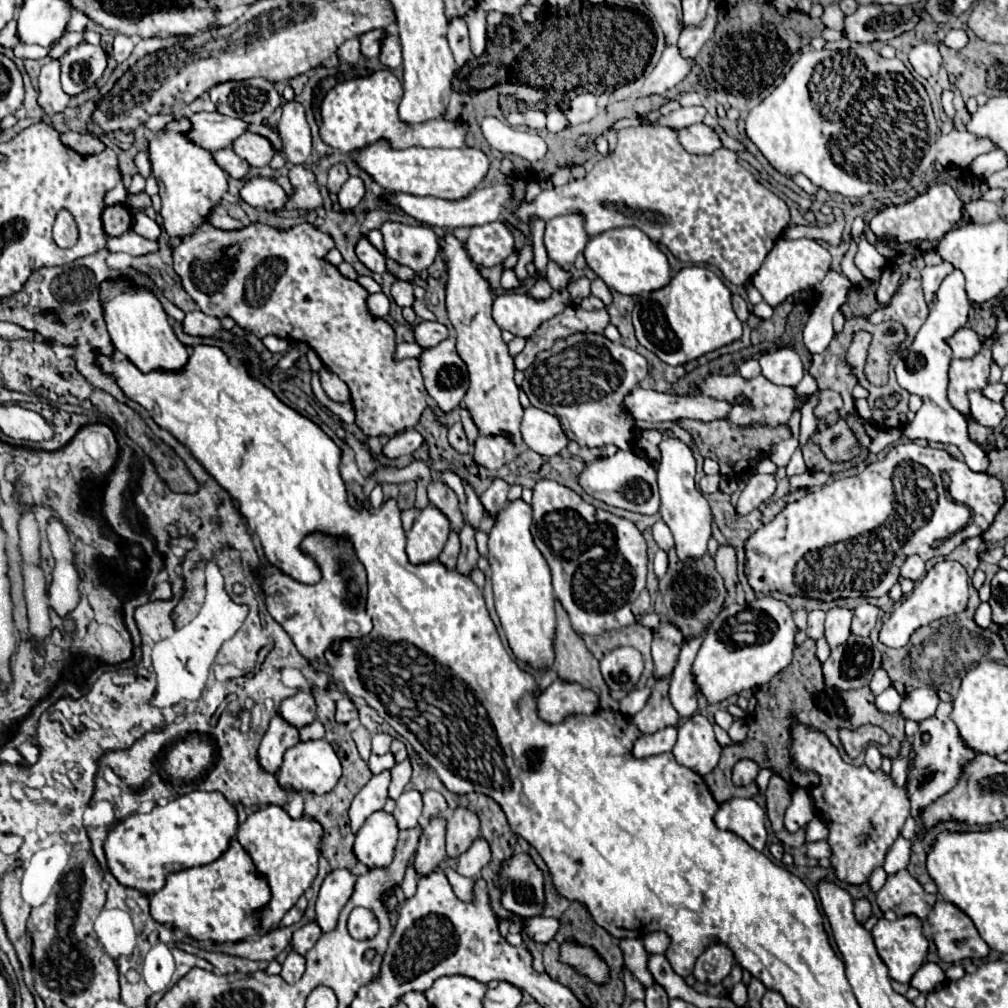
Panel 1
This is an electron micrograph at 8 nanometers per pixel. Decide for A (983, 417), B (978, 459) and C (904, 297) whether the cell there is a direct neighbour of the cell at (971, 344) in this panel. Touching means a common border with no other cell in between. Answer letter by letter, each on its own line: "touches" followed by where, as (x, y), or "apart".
A: apart
B: touches (950, 336)
C: apart

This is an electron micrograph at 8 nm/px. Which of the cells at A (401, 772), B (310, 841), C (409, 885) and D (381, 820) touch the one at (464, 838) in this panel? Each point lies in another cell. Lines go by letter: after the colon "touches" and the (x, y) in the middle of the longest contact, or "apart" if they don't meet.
A: apart
B: apart
C: apart
D: apart

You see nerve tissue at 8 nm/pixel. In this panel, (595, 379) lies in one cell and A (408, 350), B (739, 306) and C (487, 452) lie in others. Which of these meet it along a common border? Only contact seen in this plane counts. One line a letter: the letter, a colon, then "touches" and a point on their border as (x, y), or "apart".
A: apart
B: apart
C: apart

